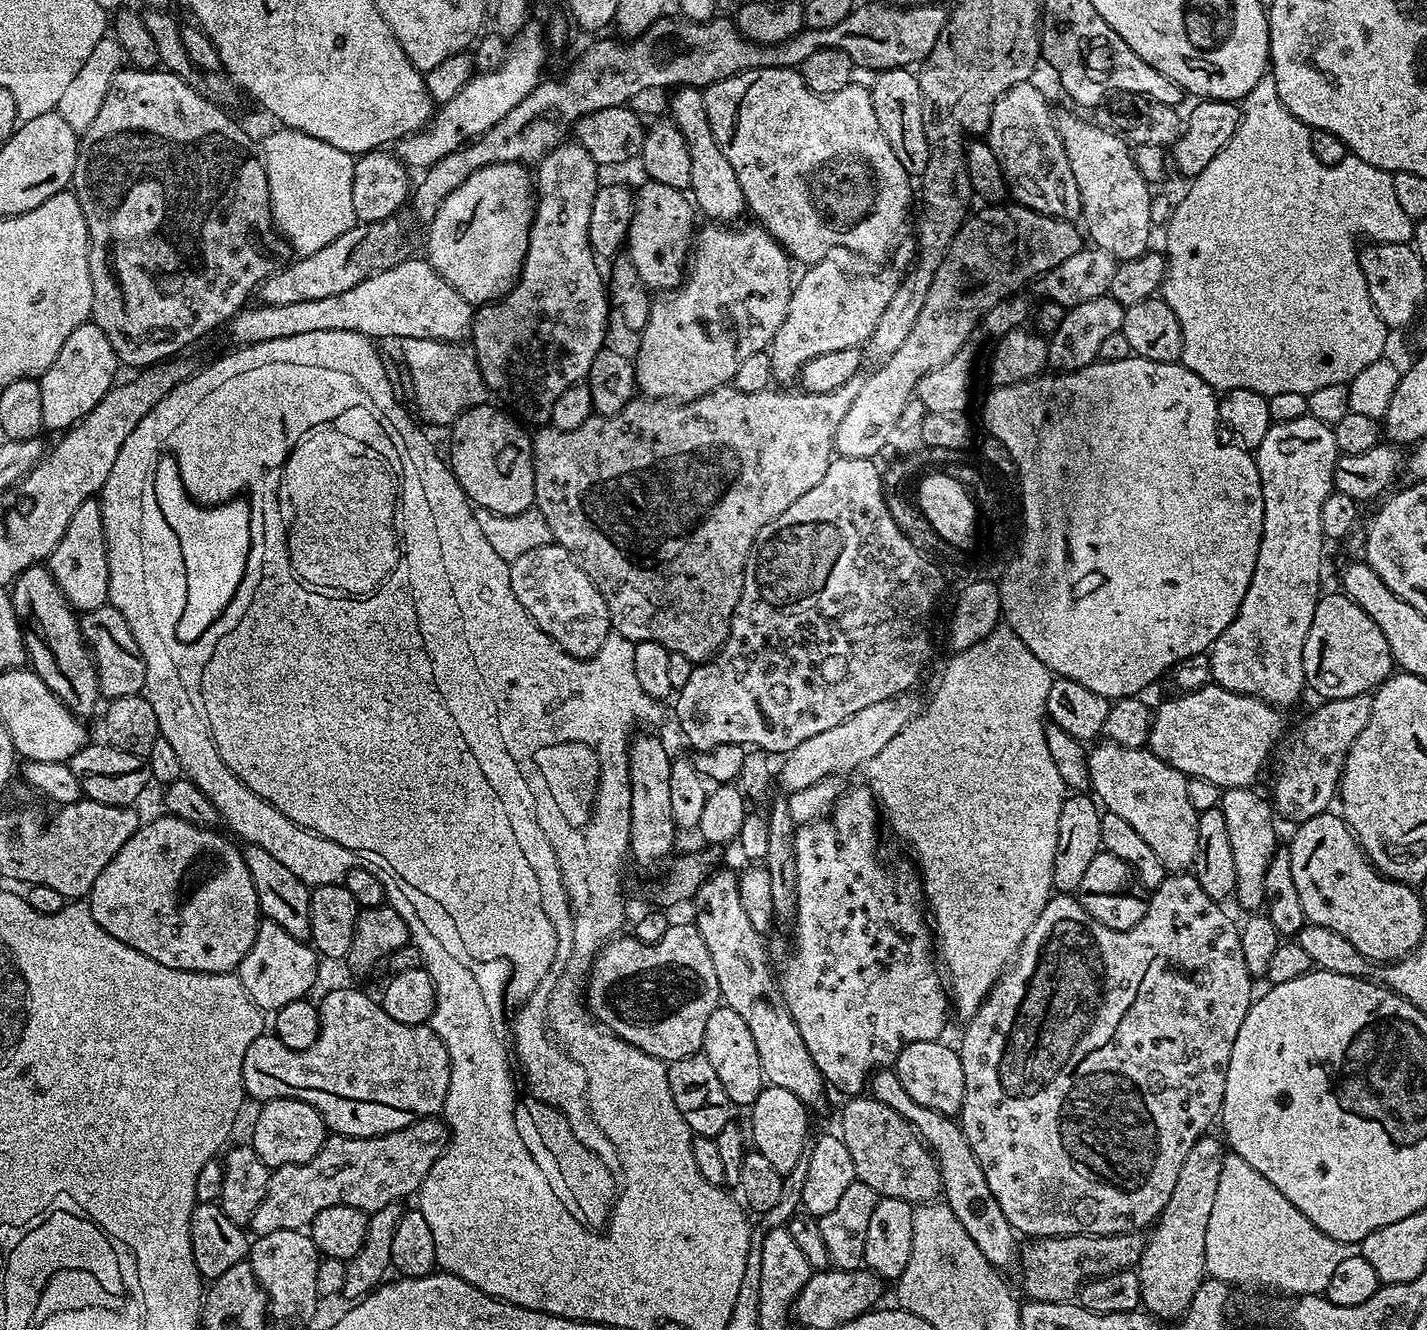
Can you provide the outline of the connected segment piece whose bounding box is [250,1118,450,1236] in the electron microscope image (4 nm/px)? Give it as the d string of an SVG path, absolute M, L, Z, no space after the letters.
M440 1118L419 1120L402 1130L394 1130L385 1136L338 1136L329 1135L323 1146L310 1158L310 1162L287 1164L275 1169L268 1177L266 1198L258 1202L250 1228L256 1236L274 1234L274 1230L301 1230L311 1225L312 1219L326 1206L354 1206L366 1213L382 1210L388 1204L403 1201L403 1196L419 1193L420 1183L426 1178L430 1166L448 1148L450 1133L447 1124Z

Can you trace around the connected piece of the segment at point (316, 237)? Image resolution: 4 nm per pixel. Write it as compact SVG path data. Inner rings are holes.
M280 126L277 129L265 138L264 148L262 144L272 222L297 257L309 256L358 223L354 214L354 198L350 194L354 186L356 160L353 153L338 150L338 146L330 146L330 142L310 138L310 134L296 128Z

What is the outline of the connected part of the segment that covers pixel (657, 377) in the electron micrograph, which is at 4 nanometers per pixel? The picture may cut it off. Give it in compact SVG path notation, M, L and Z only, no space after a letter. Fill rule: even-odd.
M712 222L707 225L709 228L702 228L694 254L696 270L693 274L691 271L679 288L665 291L653 299L650 318L638 336L640 349L634 352L636 383L645 397L683 402L697 400L702 394L731 385L742 362L746 362L750 354L765 351L774 334L778 334L778 326L782 326L790 306L794 264L767 229L759 223L751 223L745 228L736 228L740 226L721 226Z

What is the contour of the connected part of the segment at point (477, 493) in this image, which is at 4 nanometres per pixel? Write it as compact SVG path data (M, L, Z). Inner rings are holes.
M491 402L473 404L452 421L450 467L476 508L497 512L499 516L514 516L529 511L536 502L532 436L524 433L525 425L515 415L503 410Z

